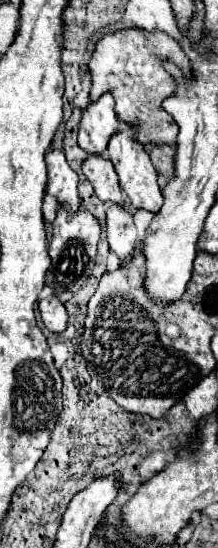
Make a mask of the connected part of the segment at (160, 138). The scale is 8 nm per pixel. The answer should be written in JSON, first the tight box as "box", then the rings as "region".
{"box":[89,29,193,145],"region":[[[125,29],[111,35],[105,35],[89,61],[89,69],[93,75],[93,85],[89,99],[95,101],[103,93],[111,93],[115,97],[115,111],[123,121],[135,123],[139,127],[137,139],[143,145],[177,145],[179,127],[175,119],[161,107],[161,103],[177,91],[175,79],[163,67],[165,59],[175,63],[183,79],[193,79],[193,69],[189,57],[185,55],[179,41],[161,31],[143,31],[143,29]]]}

